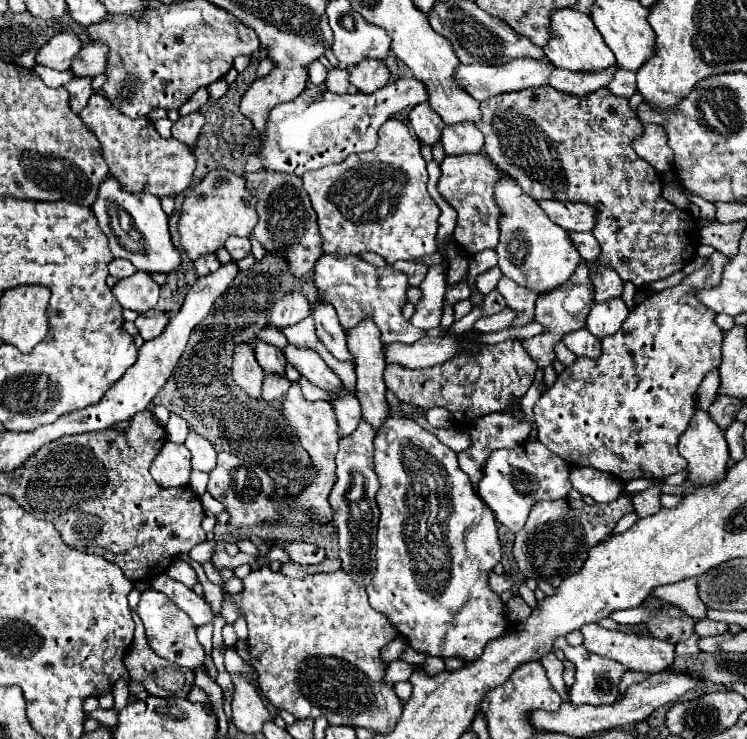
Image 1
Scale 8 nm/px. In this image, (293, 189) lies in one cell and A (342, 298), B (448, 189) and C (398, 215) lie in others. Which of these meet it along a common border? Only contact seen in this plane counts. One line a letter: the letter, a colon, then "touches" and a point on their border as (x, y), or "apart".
A: touches (317, 262)
B: apart
C: touches (315, 213)

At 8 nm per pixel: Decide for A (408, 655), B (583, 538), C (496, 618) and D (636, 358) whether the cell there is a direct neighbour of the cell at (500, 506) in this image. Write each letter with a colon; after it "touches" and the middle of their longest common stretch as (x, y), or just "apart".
A: apart
B: touches (533, 506)
C: touches (487, 505)
D: touches (553, 452)

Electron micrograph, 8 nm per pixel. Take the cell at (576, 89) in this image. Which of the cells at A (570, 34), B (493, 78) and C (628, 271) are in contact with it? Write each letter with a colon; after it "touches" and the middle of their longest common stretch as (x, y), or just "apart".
A: touches (584, 72)
B: touches (547, 76)
C: touches (572, 95)

